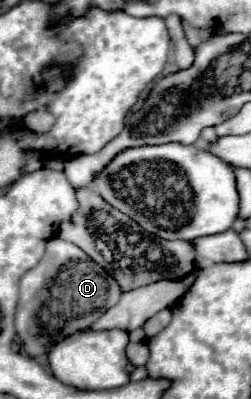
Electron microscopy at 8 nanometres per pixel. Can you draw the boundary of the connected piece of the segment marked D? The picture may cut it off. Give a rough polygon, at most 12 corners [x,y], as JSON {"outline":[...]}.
{"outline":[[60,238],[20,280],[16,332],[40,356],[120,296]]}

